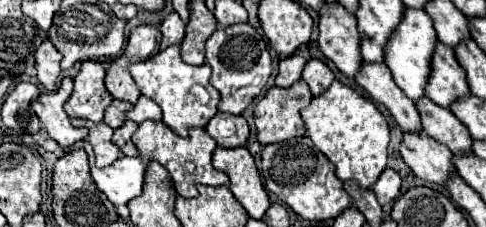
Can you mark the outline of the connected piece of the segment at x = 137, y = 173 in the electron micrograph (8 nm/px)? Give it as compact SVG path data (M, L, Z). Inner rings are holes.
M122 157L108 167L92 167L92 179L110 203L126 205L142 193L146 163L140 157Z

